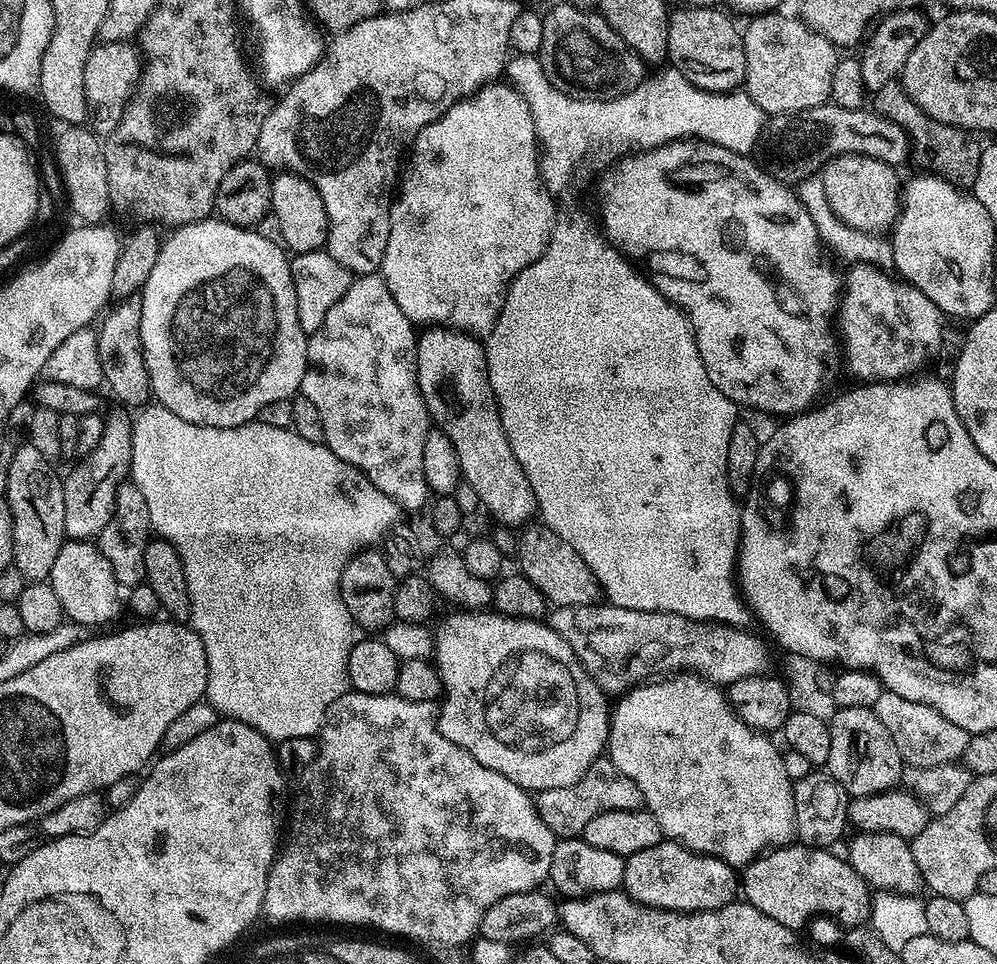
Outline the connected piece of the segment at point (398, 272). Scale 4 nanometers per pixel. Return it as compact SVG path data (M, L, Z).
M489 82L483 88L477 88L471 96L457 100L450 110L446 110L437 120L430 122L430 126L426 126L419 132L410 145L411 156L412 161L409 164L407 161L406 175L398 188L398 199L392 205L390 238L386 242L386 254L383 262L380 263L380 272L394 302L402 306L402 314L406 314L406 318L410 318L413 325L447 326L469 334L487 334L492 331L494 322L502 310L512 279L522 270L526 270L526 266L533 264L548 248L550 234L556 225L558 204L552 201L552 196L548 193L551 191L540 176L540 157L534 118L515 88L504 82Z

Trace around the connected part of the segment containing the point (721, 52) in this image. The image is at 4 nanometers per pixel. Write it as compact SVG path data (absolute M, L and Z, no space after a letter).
M716 6L710 8L677 7L668 17L668 55L671 67L676 68L695 86L707 92L731 92L739 89L746 74L746 50L744 37L739 27L732 25L732 20Z

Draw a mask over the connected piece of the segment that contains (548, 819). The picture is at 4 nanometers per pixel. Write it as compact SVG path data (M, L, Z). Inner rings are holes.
M601 754L596 761L574 782L574 786L558 786L554 790L542 790L535 793L534 807L537 814L546 822L546 826L552 835L562 840L574 840L583 837L586 826L598 814L606 814L610 810L634 810L641 811L644 808L642 790L638 785L626 778L618 766L606 754Z

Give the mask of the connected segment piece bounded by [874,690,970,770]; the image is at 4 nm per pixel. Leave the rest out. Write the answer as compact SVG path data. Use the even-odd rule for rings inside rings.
M884 690L874 707L878 722L886 726L890 738L894 738L894 746L898 746L898 754L905 765L913 769L942 766L957 763L963 757L968 745L969 732L962 726L954 726L947 718L942 718L934 706L926 706L922 702L910 702L910 698L902 698L902 694L894 694Z

